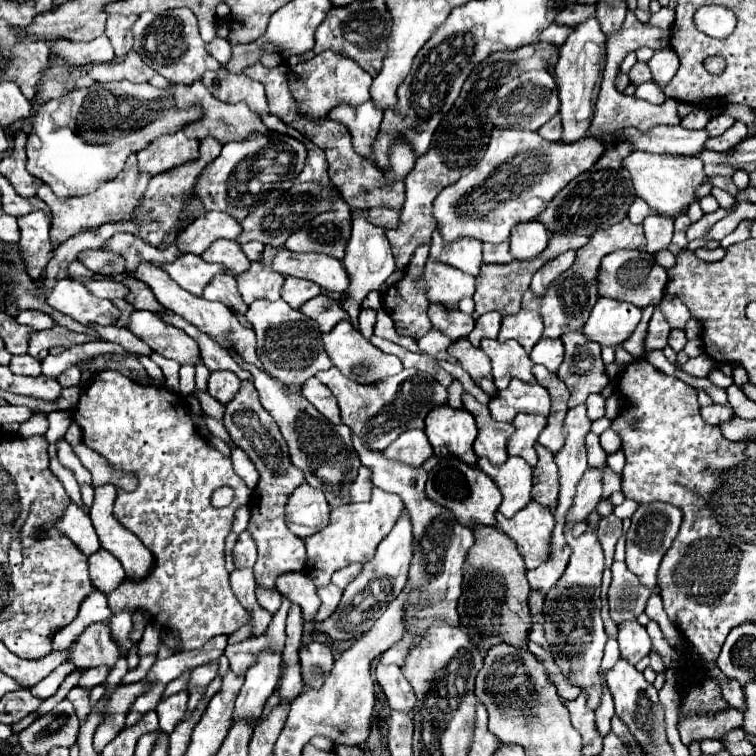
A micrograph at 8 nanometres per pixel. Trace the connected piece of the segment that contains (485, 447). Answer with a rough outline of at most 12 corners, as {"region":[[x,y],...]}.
{"region":[[463,393],[475,417],[477,457],[501,465],[515,427],[491,417],[489,407]]}

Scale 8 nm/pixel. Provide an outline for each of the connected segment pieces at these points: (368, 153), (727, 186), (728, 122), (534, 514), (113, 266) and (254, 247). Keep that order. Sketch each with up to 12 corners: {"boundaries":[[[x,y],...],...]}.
{"boundaries":[[[371,103],[339,105],[329,119],[343,123],[353,149],[373,157],[383,113]],[[711,177],[707,181],[713,187],[725,189],[733,197],[739,189],[733,185],[731,177]],[[727,113],[709,119],[705,125],[711,137],[725,133],[735,119]],[[531,501],[497,527],[517,543],[527,569],[549,559],[555,521]],[[83,251],[79,259],[101,275],[125,273],[123,257],[111,251]],[[257,241],[243,245],[249,261],[263,259],[263,247]]]}

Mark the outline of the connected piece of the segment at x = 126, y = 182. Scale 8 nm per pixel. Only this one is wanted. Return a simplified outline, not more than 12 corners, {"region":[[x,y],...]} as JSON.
{"region":[[129,159],[115,179],[91,195],[55,197],[49,205],[51,243],[131,215],[149,175]]}

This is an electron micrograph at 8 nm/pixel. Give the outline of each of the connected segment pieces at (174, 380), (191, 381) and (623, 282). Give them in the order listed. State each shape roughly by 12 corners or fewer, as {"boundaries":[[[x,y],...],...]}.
{"boundaries":[[[153,353],[151,359],[165,373],[165,387],[177,391],[179,363]],[[195,367],[180,368],[179,391],[187,396],[195,389]],[[613,251],[601,297],[659,305],[667,271],[647,251]]]}

